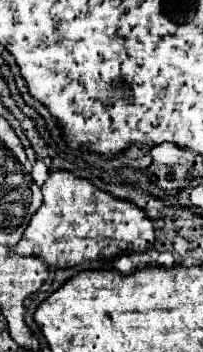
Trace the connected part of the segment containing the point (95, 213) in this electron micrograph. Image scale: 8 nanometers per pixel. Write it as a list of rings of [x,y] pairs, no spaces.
[[[54,170],[48,174],[48,180],[42,184],[42,194],[44,194],[44,202],[36,210],[22,240],[16,246],[16,252],[22,256],[38,256],[54,268],[70,268],[84,260],[94,260],[98,256],[112,258],[124,252],[142,252],[154,244],[154,226],[152,226],[152,220],[144,214],[144,210],[140,210],[130,200],[116,198],[96,188],[86,178],[80,178],[68,170]]]

